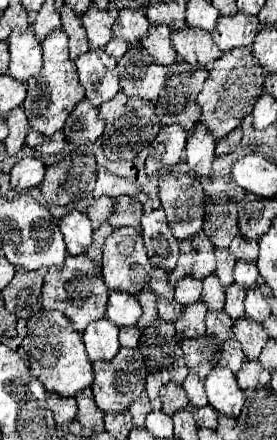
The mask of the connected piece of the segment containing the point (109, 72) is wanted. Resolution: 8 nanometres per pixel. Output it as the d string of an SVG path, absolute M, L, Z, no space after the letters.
M104 48L88 50L86 54L78 56L76 66L90 104L102 106L120 90L116 60L112 56L106 56Z

